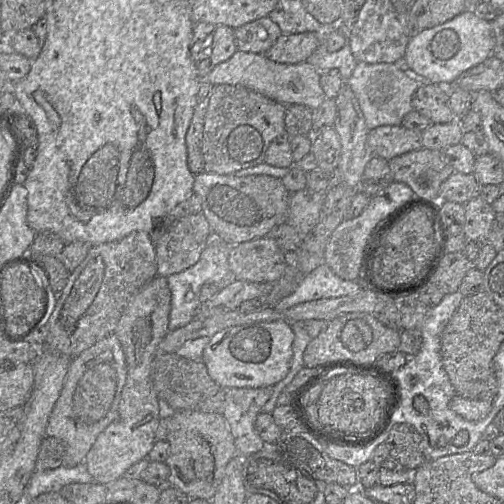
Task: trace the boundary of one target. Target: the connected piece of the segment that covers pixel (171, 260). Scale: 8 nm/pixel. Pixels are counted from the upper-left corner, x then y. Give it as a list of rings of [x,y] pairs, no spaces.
[[[201,212],[175,220],[155,244],[157,275],[168,277],[196,264],[211,235]]]

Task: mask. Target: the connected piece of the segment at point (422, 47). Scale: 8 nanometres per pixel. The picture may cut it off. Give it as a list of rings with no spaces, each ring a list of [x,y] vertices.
[[[467,8],[442,24],[413,33],[404,58],[410,73],[416,78],[450,86],[463,72],[490,57],[494,46],[495,38],[491,22],[479,18],[472,8]]]

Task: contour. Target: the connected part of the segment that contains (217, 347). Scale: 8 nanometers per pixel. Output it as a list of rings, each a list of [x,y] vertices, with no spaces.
[[[285,319],[229,327],[210,337],[202,361],[212,380],[224,389],[272,387],[290,369],[293,341],[291,323]]]

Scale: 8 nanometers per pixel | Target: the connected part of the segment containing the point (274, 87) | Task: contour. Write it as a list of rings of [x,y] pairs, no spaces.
[[[237,50],[228,60],[214,66],[207,75],[207,80],[212,85],[243,86],[285,106],[302,105],[316,110],[326,99],[320,85],[320,73],[309,62],[282,64],[268,59],[264,54]]]

